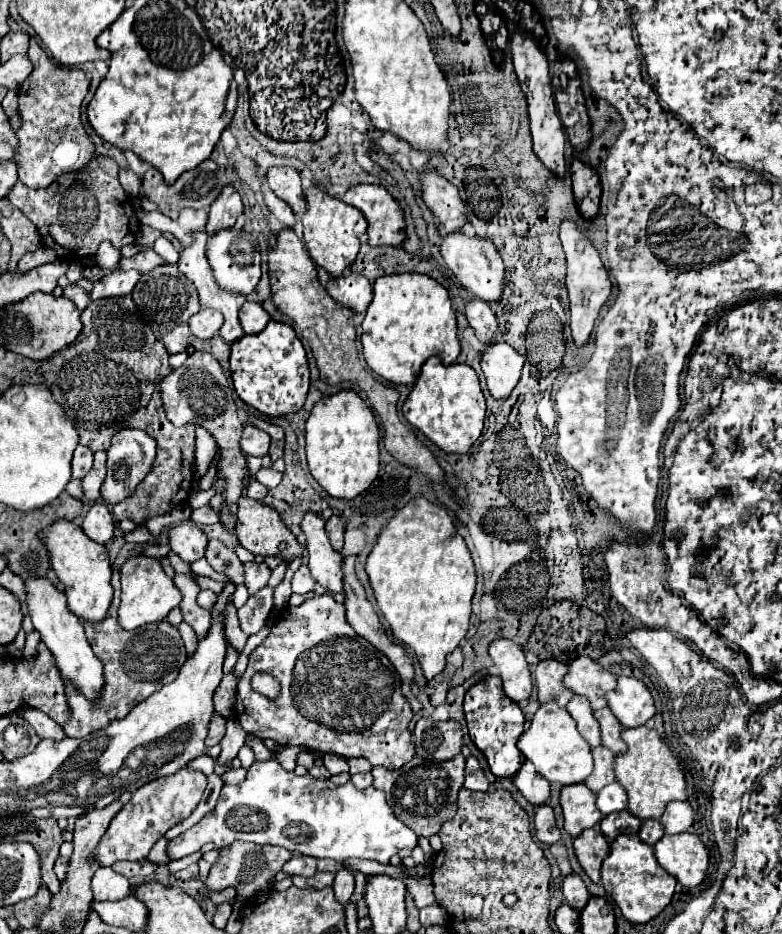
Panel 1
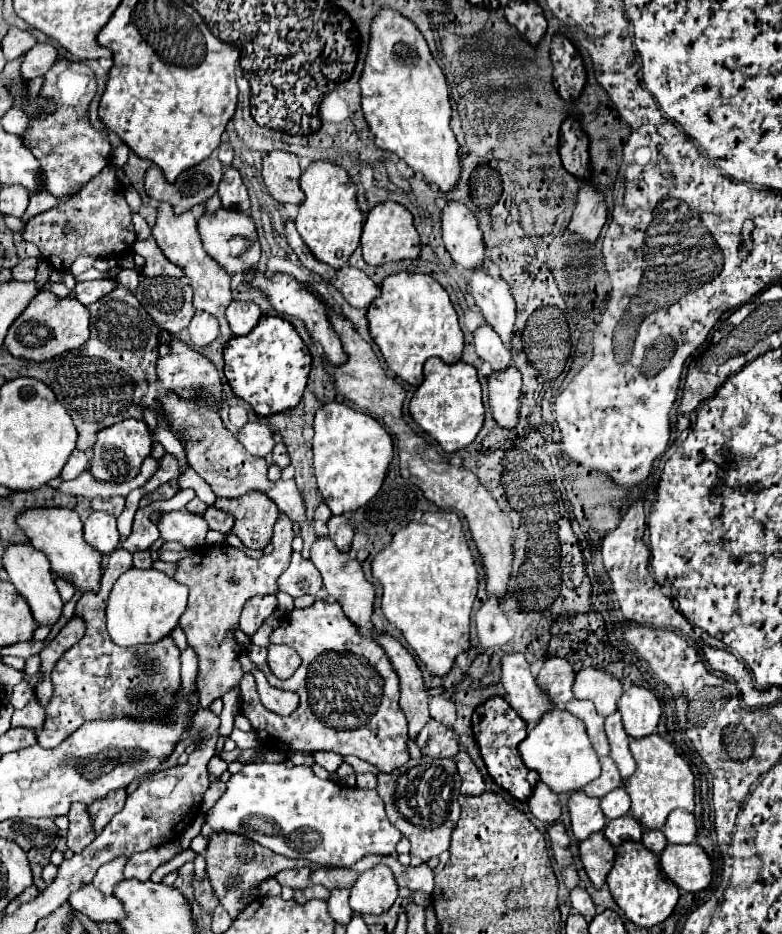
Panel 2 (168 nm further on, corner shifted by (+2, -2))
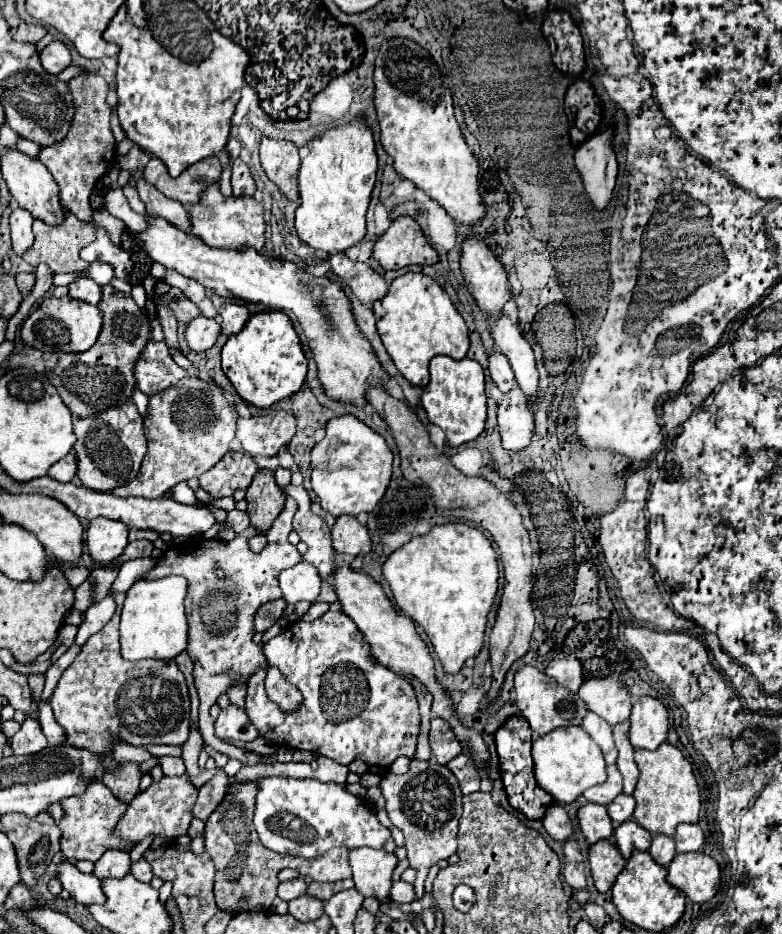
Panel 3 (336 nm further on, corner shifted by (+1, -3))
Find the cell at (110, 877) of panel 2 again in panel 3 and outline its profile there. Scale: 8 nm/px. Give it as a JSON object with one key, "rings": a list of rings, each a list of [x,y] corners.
{"rings":[[[110,848],[102,854],[102,858],[94,866],[94,876],[100,880],[106,878],[124,878],[130,872],[130,854],[126,850]]]}

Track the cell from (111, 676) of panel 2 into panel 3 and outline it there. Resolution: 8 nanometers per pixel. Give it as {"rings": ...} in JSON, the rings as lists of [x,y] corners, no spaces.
{"rings":[[[114,592],[112,596],[116,614],[100,632],[86,640],[50,696],[50,706],[66,734],[66,744],[104,750],[104,746],[110,744],[110,734],[116,734],[132,746],[182,746],[188,738],[190,724],[190,698],[184,674],[174,660],[134,662],[130,666],[130,662],[120,656],[118,637],[124,594]]]}

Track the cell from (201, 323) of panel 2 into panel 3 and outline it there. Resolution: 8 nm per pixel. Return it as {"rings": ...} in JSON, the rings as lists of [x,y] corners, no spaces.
{"rings":[[[198,316],[186,328],[186,342],[188,342],[190,350],[204,352],[214,346],[218,334],[220,334],[220,324],[214,318]]]}

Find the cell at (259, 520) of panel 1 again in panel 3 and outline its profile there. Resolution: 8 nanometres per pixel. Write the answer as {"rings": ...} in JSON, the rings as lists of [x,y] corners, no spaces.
{"rings":[[[258,470],[246,492],[246,512],[250,516],[250,526],[258,532],[266,532],[284,508],[284,500],[286,498],[274,480],[274,472]]]}

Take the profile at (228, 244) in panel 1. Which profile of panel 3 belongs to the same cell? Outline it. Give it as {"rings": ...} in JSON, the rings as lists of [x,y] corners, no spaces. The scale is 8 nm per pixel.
{"rings":[[[214,184],[208,186],[208,190],[204,190],[196,206],[190,206],[192,234],[198,236],[210,248],[232,248],[232,250],[256,248],[260,252],[264,246],[264,230],[266,230],[262,214],[264,206],[254,198],[234,198],[234,196],[224,198],[218,190],[218,184]]]}

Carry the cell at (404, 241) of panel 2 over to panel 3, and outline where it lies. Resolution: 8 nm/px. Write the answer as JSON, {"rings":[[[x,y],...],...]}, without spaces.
{"rings":[[[398,216],[392,220],[390,228],[376,240],[372,256],[386,270],[438,262],[436,250],[428,244],[418,222],[410,216]]]}

